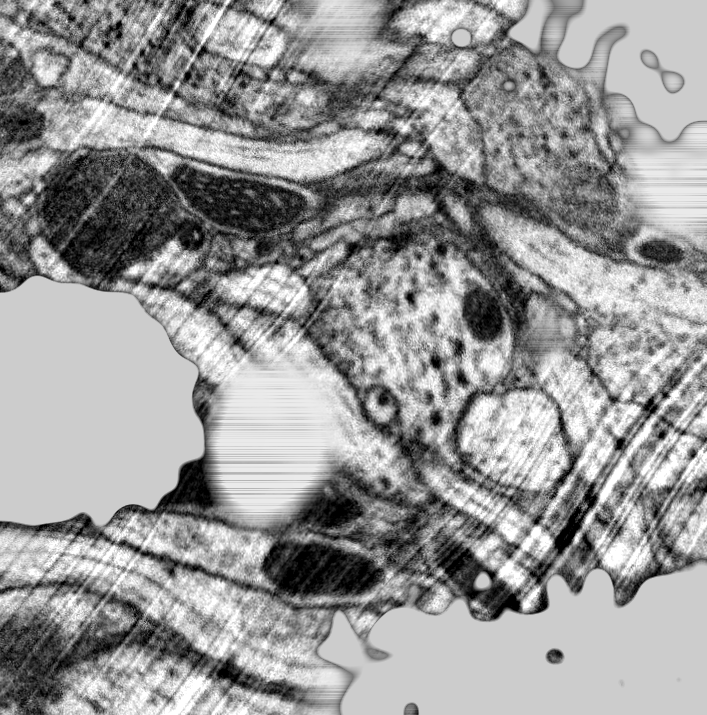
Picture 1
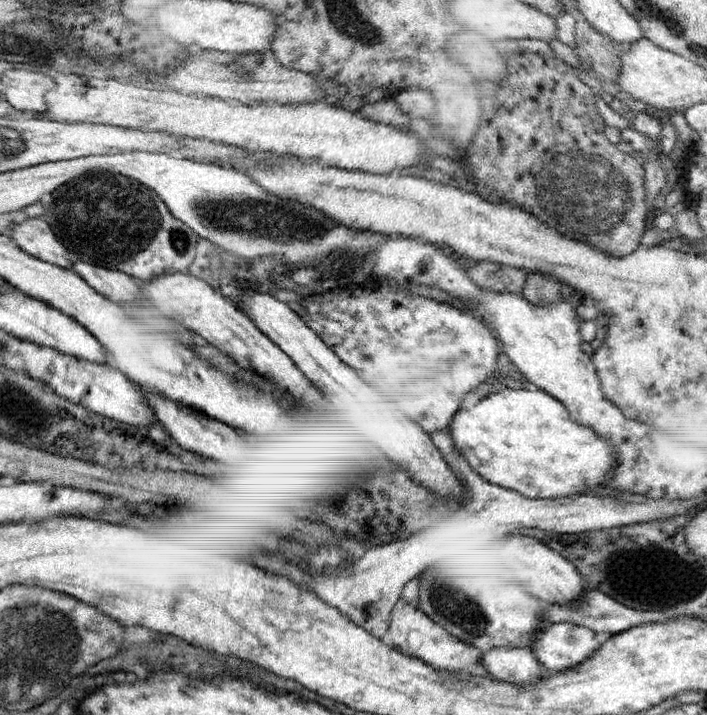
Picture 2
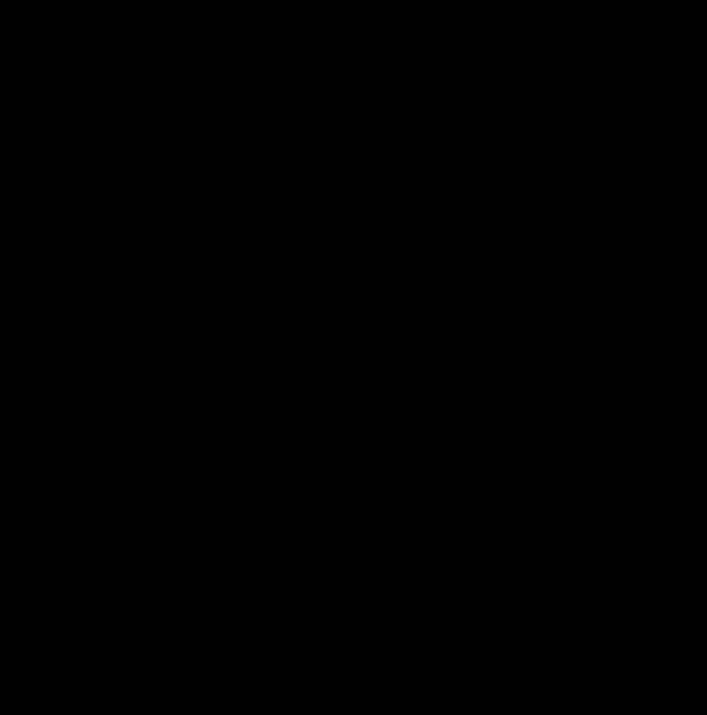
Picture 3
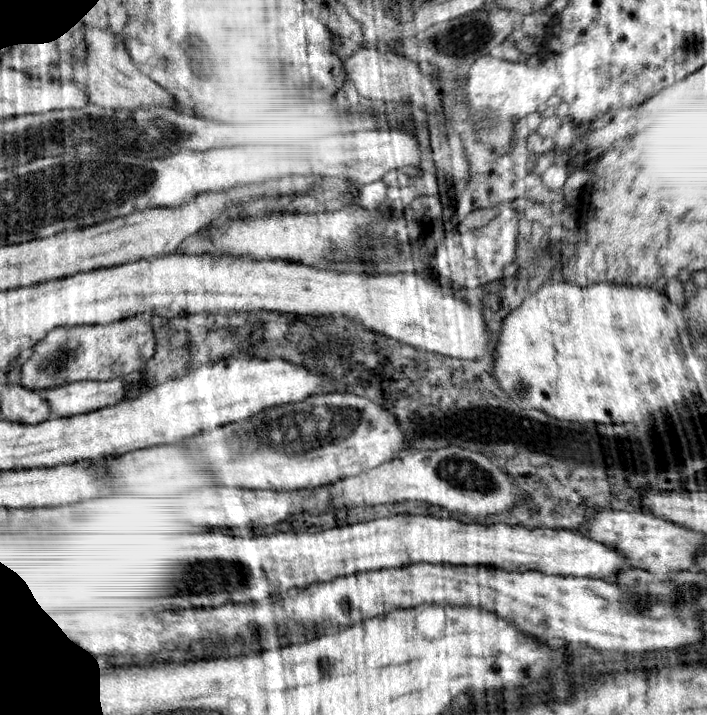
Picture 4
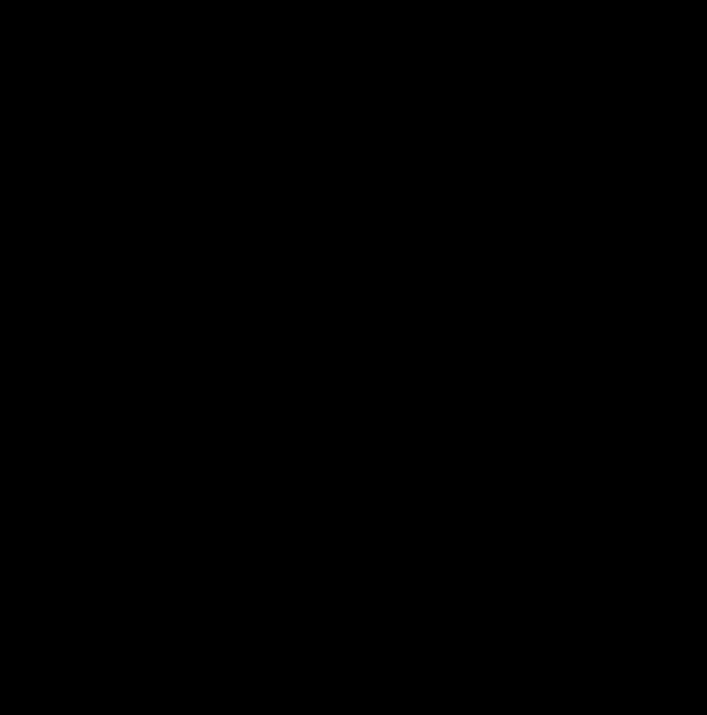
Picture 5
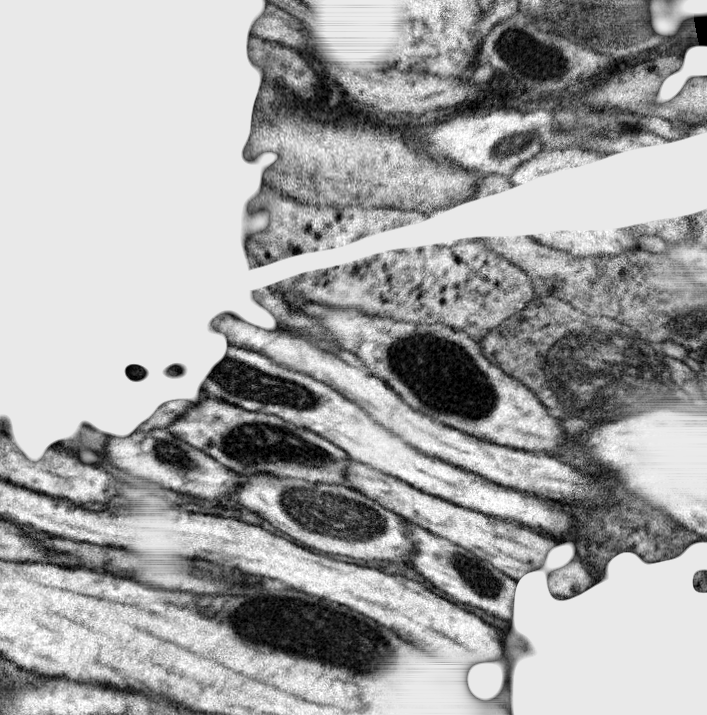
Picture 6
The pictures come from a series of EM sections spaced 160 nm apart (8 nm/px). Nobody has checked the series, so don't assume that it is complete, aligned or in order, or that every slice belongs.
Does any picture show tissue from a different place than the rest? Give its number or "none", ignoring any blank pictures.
none

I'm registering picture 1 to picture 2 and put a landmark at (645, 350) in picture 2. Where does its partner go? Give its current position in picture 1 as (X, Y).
(632, 353)

